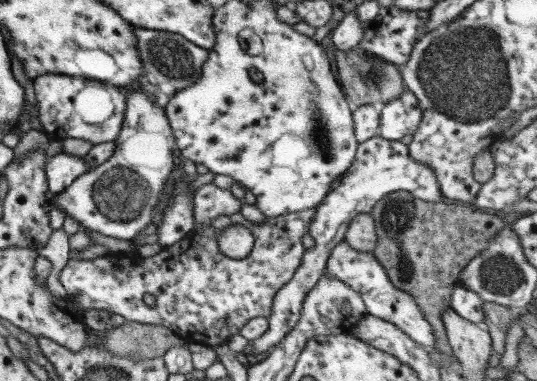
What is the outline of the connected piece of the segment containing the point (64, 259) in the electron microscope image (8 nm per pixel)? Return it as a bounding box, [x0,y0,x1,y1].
[36,229,70,299]

